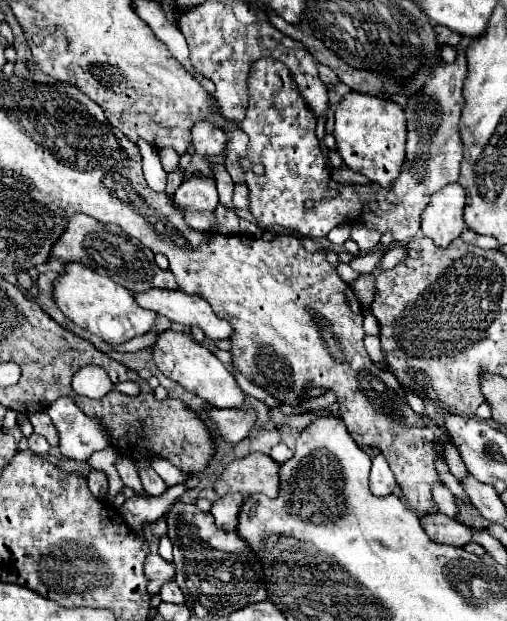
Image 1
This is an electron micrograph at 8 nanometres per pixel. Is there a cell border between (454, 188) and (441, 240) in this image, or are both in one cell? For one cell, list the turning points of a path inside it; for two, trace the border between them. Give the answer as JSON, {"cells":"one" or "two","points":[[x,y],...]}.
{"cells":"one","points":[[448,215]]}

